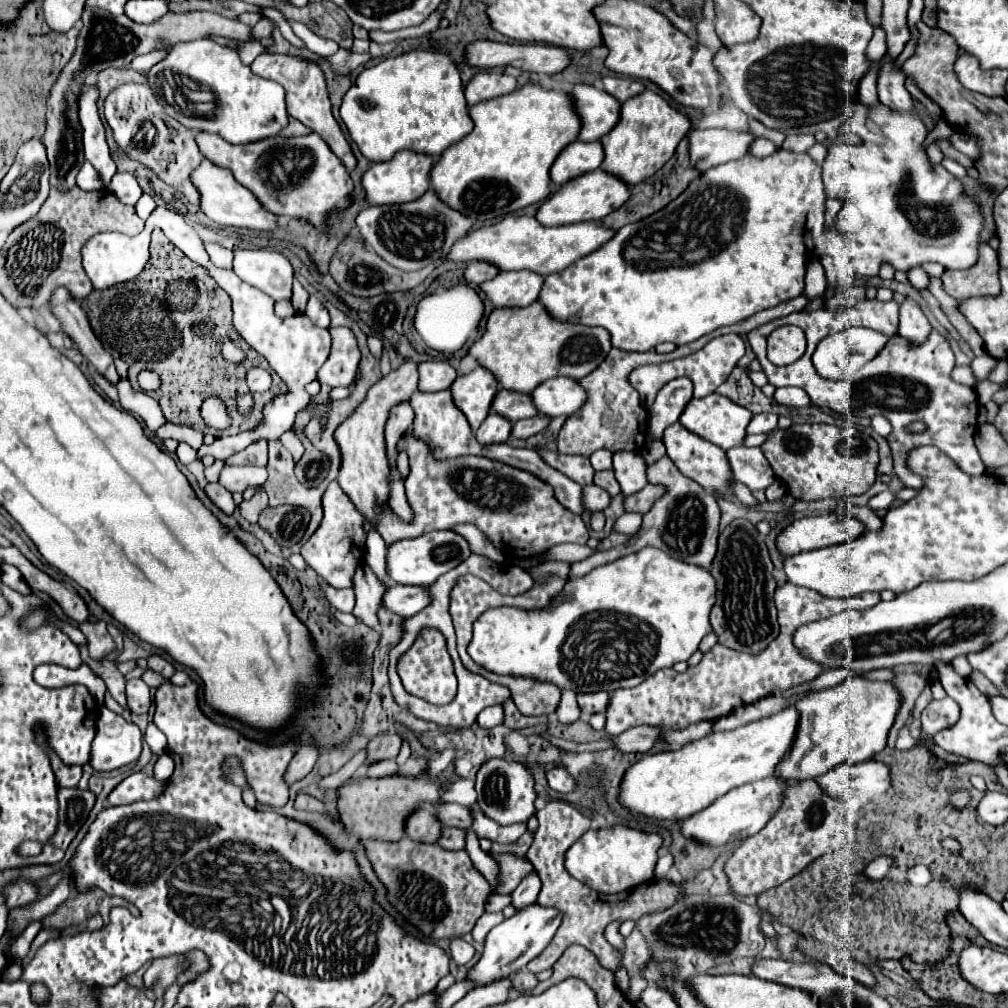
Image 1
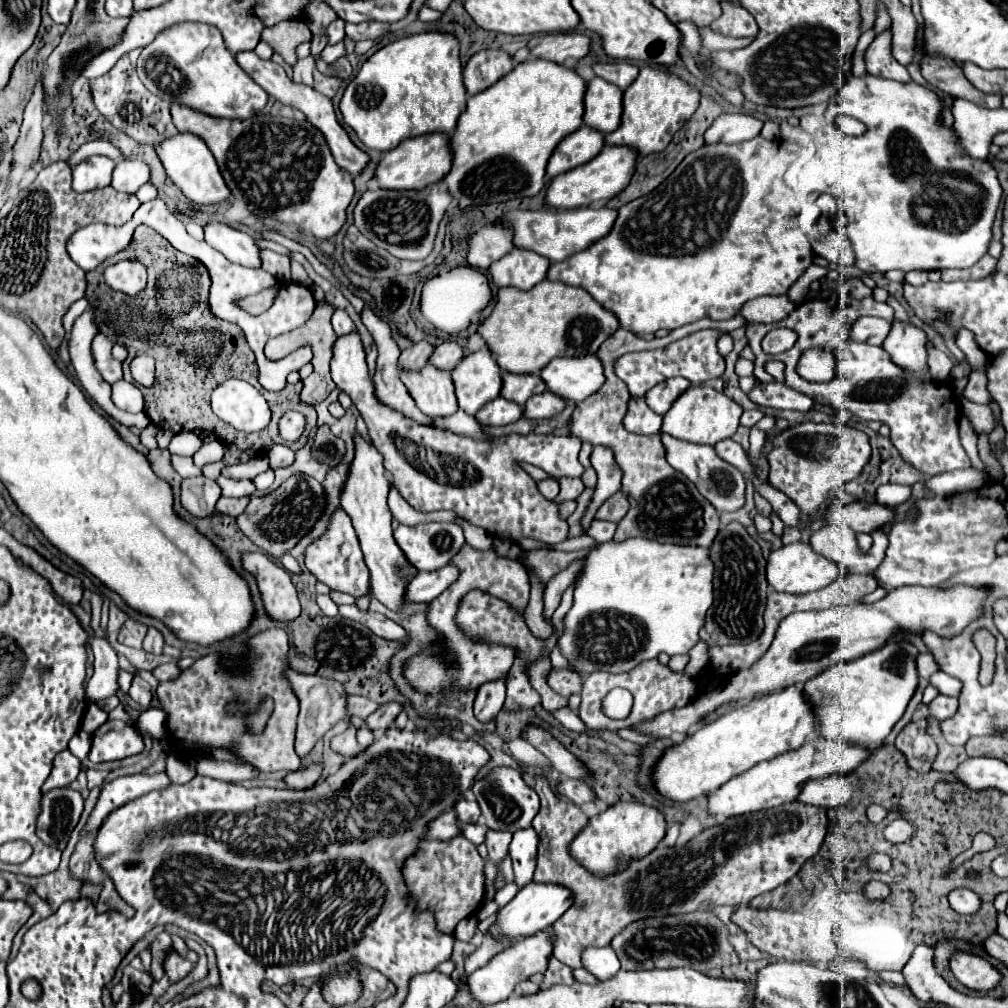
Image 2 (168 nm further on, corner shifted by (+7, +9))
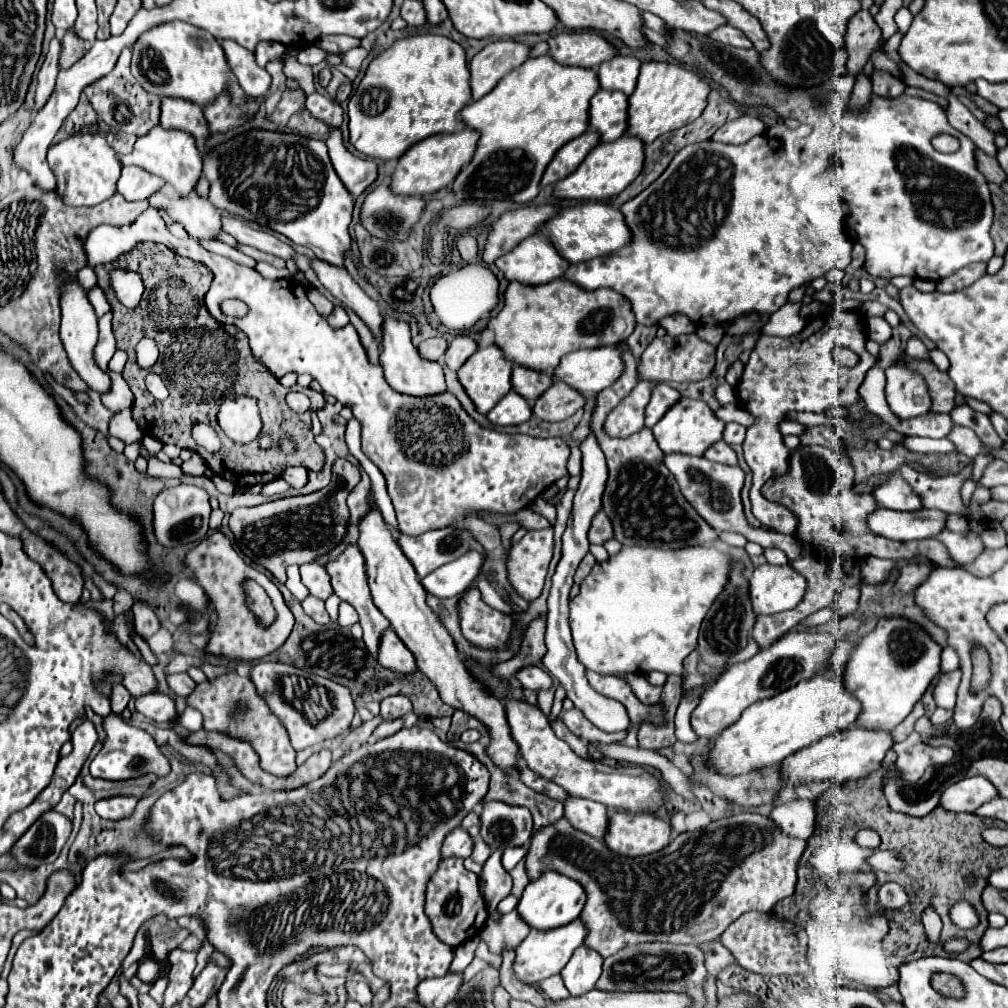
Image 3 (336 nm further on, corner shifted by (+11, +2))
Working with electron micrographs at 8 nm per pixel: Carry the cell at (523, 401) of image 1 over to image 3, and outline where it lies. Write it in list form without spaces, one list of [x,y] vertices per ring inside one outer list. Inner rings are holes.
[[[522,367],[512,369],[512,391],[516,391],[518,395],[524,395],[528,403],[534,403],[536,397],[540,397],[552,383],[554,379],[550,373],[538,373],[536,377],[536,371],[532,369],[522,369]]]

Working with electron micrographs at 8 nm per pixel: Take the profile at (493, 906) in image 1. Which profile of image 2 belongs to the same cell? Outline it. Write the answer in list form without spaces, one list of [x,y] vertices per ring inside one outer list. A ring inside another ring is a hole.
[[[506,884],[506,886],[496,894],[496,898],[494,898],[494,900],[496,900],[496,904],[498,904],[500,908],[504,908],[504,906],[506,906],[514,896],[516,896],[516,892],[518,892],[518,890],[520,890],[520,888],[518,888],[516,884]]]

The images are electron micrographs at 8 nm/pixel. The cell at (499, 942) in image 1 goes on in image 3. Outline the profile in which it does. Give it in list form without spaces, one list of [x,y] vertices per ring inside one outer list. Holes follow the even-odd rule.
[[[544,873],[540,879],[528,883],[522,899],[516,905],[516,911],[530,929],[556,929],[556,925],[568,925],[568,921],[574,921],[580,915],[584,903],[586,893],[580,883],[560,873]]]

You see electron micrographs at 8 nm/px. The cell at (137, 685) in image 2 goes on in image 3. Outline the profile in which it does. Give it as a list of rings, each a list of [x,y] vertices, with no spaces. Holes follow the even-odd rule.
[[[160,693],[140,695],[136,699],[136,711],[150,717],[156,723],[166,723],[176,717],[174,701],[168,695],[160,695]]]

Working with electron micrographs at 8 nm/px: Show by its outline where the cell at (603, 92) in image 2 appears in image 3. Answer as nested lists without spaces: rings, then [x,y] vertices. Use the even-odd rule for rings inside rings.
[[[600,89],[590,101],[590,127],[600,133],[602,141],[614,141],[626,131],[628,97],[620,91]]]

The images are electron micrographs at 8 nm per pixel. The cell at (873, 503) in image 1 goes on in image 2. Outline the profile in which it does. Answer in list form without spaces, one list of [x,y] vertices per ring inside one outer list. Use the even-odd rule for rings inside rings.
[[[884,484],[876,490],[876,500],[884,502],[886,506],[898,506],[912,498],[912,486],[902,484]]]

